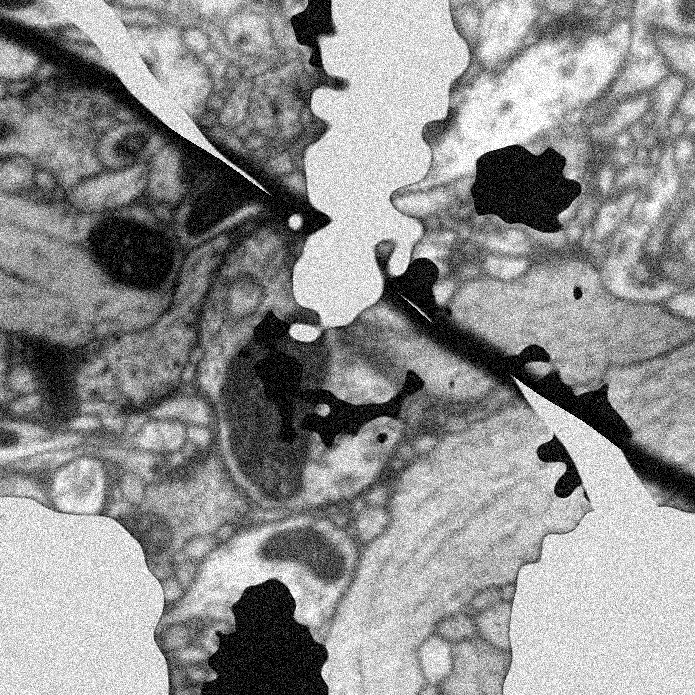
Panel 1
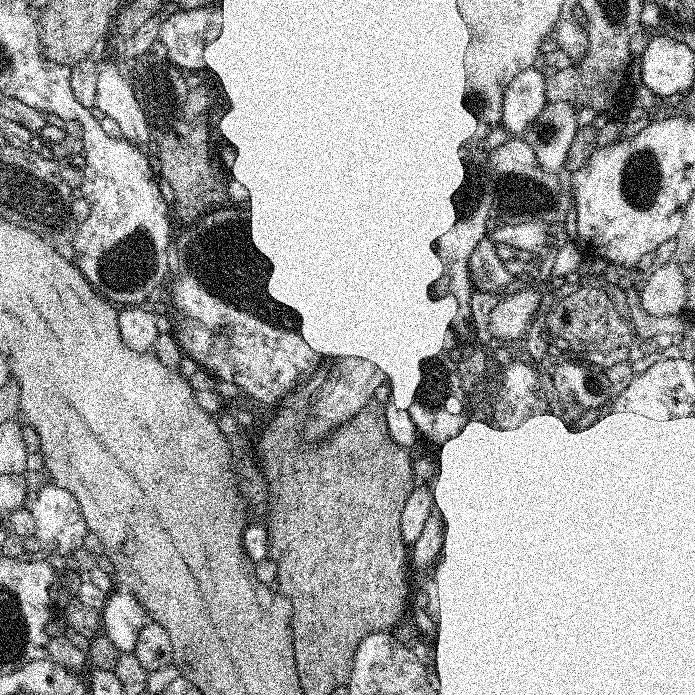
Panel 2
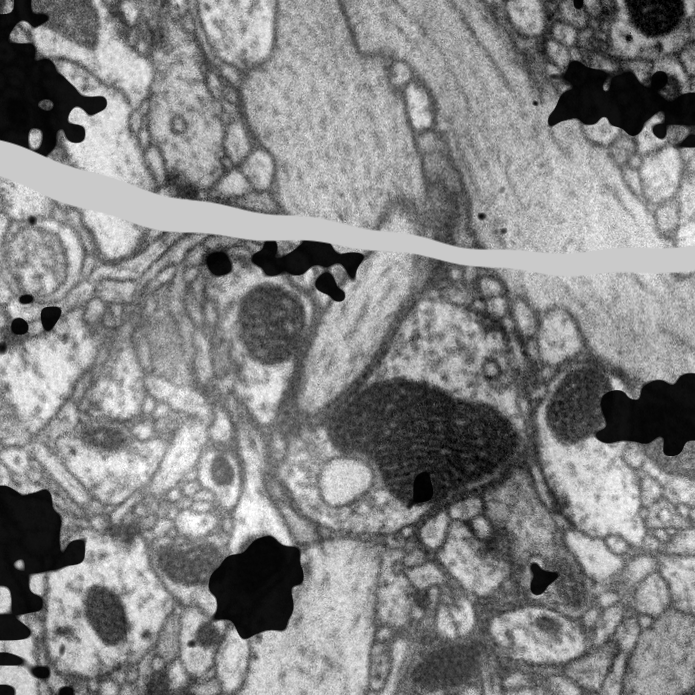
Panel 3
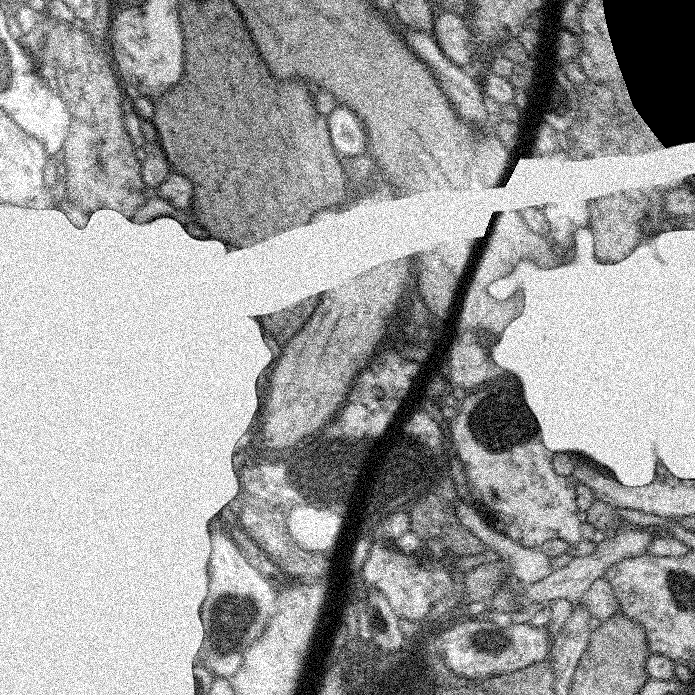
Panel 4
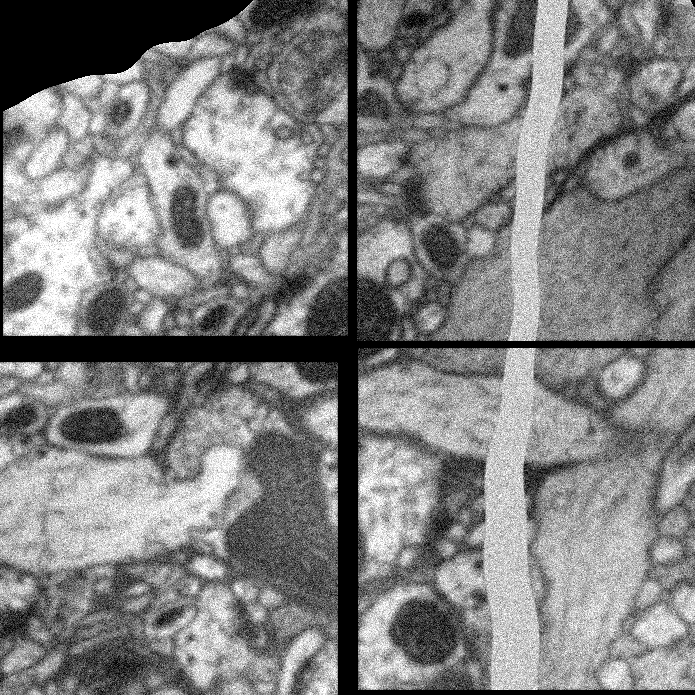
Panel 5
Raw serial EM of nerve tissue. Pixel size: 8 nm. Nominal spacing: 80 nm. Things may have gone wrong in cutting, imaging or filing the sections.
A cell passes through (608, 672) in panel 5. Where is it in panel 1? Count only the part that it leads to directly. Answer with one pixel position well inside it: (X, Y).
(437, 658)

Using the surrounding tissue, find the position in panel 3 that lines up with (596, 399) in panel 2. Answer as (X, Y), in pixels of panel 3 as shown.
(85, 386)

